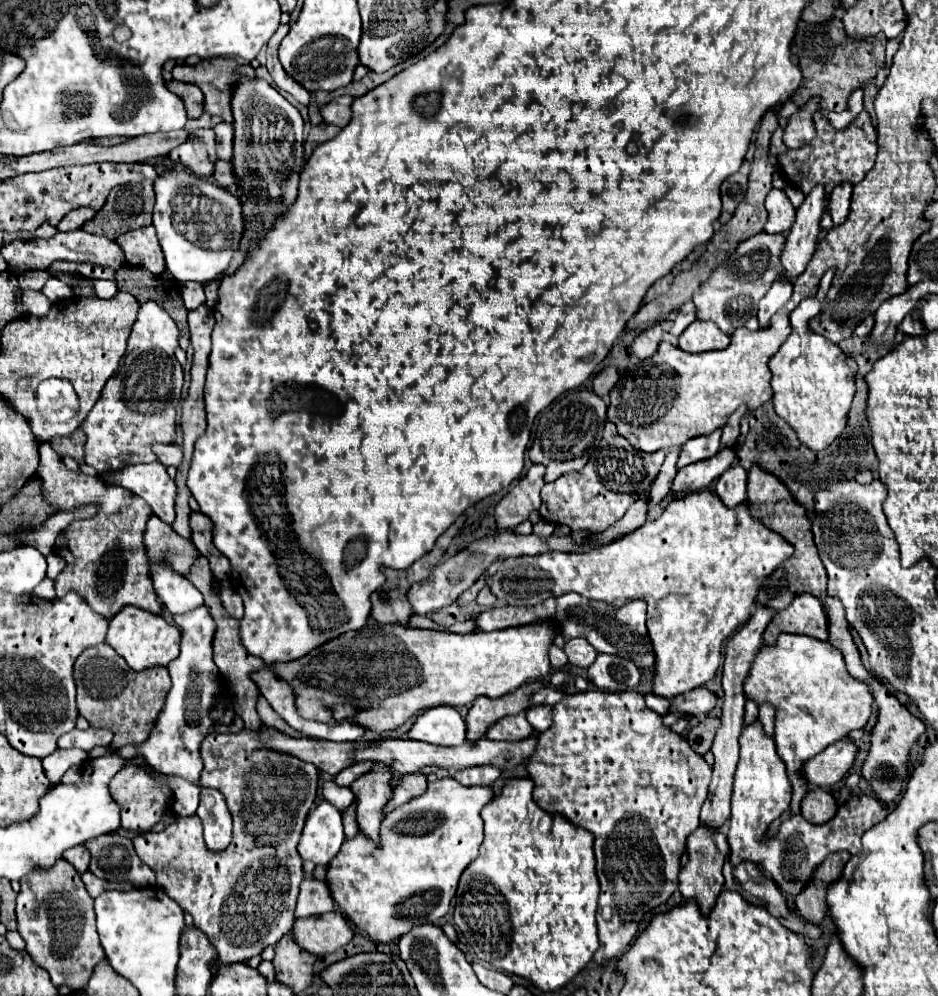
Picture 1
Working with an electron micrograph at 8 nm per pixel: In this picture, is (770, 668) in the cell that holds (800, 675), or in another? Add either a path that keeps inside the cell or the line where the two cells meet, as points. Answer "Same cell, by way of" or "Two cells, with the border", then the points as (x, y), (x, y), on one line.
Same cell, by way of (785, 667)

